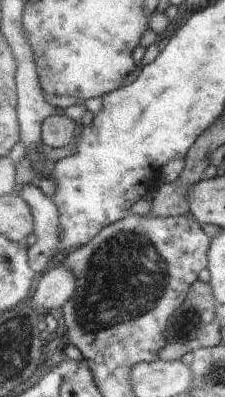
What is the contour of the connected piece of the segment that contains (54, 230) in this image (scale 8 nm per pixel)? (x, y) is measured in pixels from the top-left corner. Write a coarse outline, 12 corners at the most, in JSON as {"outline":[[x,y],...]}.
{"outline":[[28,183],[16,191],[35,214],[28,263],[42,275],[60,245],[54,201]]}

